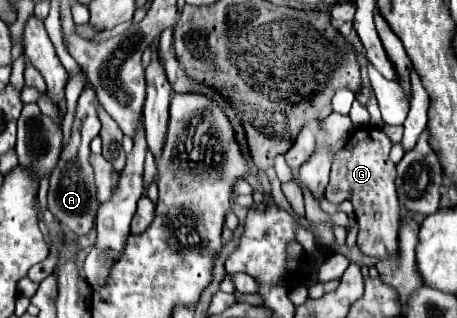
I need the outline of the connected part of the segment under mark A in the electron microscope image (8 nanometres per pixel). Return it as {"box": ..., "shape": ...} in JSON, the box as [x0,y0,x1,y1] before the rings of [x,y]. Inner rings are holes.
{"box":[47,86,101,236],"shape":[[[87,86],[79,100],[77,100],[77,108],[75,108],[75,120],[71,126],[71,136],[69,142],[65,144],[57,166],[53,168],[51,176],[49,176],[49,192],[47,192],[47,208],[51,210],[51,214],[59,220],[61,228],[65,232],[73,232],[75,236],[87,236],[93,226],[95,226],[95,218],[99,212],[101,202],[95,198],[97,194],[97,186],[95,186],[95,174],[93,174],[93,166],[89,162],[91,150],[89,144],[91,140],[99,134],[99,118],[97,118],[97,98],[91,86]]]}

